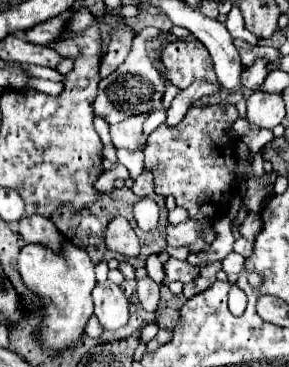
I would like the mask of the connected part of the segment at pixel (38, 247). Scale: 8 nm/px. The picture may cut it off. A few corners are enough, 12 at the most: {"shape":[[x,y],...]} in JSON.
{"shape":[[64,240],[20,250],[22,280],[46,304],[40,344],[72,348],[92,316],[94,262]]}

